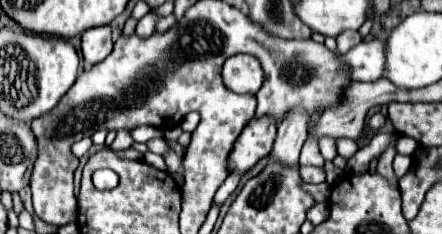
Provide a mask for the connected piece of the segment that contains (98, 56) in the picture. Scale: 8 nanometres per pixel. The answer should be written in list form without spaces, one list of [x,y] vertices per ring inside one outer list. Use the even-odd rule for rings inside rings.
[[[109,25],[93,27],[81,35],[81,55],[83,55],[83,67],[91,69],[93,65],[101,63],[113,49],[111,41],[111,29]]]

